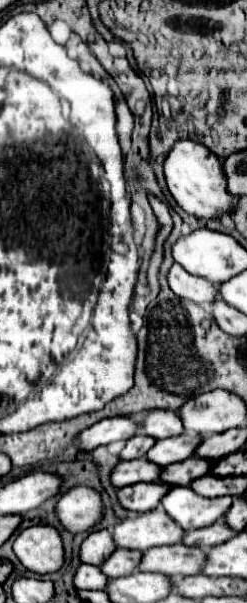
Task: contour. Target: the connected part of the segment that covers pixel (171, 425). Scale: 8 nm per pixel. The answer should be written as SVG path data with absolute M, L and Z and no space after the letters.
M152 410L148 416L140 420L142 434L152 438L170 438L182 434L182 420L178 418L178 412L172 410Z

